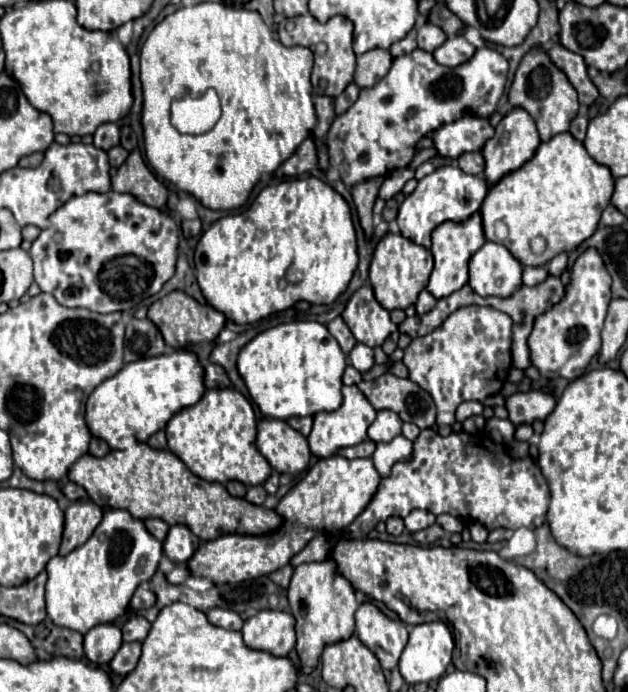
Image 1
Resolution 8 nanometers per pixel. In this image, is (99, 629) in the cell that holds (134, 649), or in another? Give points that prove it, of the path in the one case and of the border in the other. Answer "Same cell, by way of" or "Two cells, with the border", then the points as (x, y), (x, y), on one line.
Two cells, with the border (108, 668), (109, 663), (112, 661), (112, 658), (114, 658), (114, 656), (116, 655), (116, 652), (118, 652), (118, 650), (122, 647), (123, 643)

